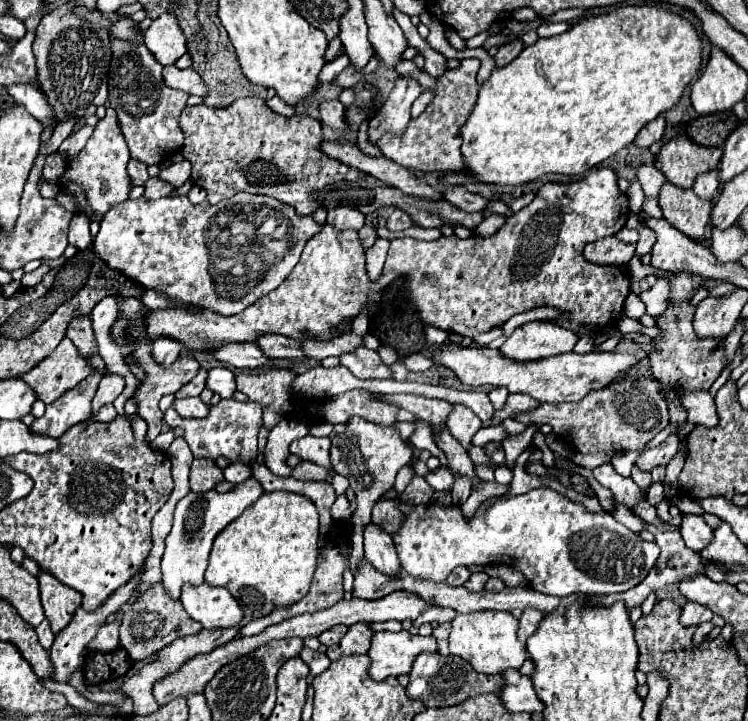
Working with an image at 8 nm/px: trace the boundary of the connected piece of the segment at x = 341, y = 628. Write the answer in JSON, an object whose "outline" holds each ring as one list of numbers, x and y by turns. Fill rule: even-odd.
{"outline":[[336,624,334,628,328,628,328,630,324,630,320,636,318,636,318,640,322,642,322,644,326,644,326,646,332,646,332,644,336,644,344,634,346,634,346,626,344,624]]}

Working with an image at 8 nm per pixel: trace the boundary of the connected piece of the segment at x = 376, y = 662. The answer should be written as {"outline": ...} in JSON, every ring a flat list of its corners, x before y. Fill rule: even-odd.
{"outline":[[408,630,376,632,368,650,368,656,372,660,368,676,372,680,384,680,388,676,408,674,412,660,420,652,436,652,434,636,420,636]]}

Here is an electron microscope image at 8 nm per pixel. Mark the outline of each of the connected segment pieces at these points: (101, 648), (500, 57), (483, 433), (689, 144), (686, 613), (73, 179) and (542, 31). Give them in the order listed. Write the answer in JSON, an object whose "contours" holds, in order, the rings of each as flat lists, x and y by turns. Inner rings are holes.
{"contours":[[[120,608,116,612,114,622,104,624,98,630,98,636,88,644,88,650,98,650,98,652,112,652,112,650,116,650,116,646,118,646,118,630,120,630,122,616,124,616,124,610]],[[510,42,510,44,502,44,500,48,498,48,498,54,494,56,494,60,496,60,496,68,504,68,504,66,508,66,518,54,520,54,520,50,522,50,522,42]],[[496,424,496,426,486,426,486,428,480,428,480,432,476,432,476,438,474,438,474,446,486,446,488,442,500,442,508,438,508,432,504,430,502,424]],[[680,134,680,140,670,140,656,156,656,168,668,182,680,188,692,188,698,174,718,168,723,149,704,147]],[[686,602,686,606,682,608,682,616,680,616,680,624,682,626,698,626,702,622,710,622,712,620,712,612,696,602]],[[108,108,104,120,96,124,94,134,90,136,82,152,72,160,66,160,66,170,60,176,60,188,64,188,76,200,80,214,84,214,90,222,92,220,100,222,110,208,126,202,130,196,130,190,134,188,132,178,128,176,128,170,126,170,128,160,130,160,130,152,116,124,116,112]],[[542,22,536,32,540,38,550,38,550,36,558,36,558,34,564,34,568,30,568,22]]]}

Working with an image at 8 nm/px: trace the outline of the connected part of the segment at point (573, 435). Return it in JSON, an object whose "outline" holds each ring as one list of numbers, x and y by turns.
{"outline":[[650,358,638,360,632,368,620,372,614,384,600,390,588,392,580,402,564,404,540,404,536,410,514,416,516,420,528,424,550,424,554,434,574,446,582,454,594,454,600,450,622,452,622,450,642,450,660,430,670,424,668,406,660,394,660,384,652,374]]}

